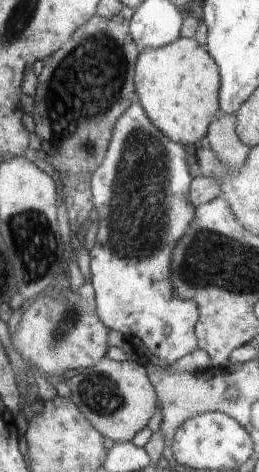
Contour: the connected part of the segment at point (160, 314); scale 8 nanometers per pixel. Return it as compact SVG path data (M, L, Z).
M139 102L131 104L130 108L127 108L126 112L118 118L113 128L104 160L95 170L91 178L92 198L98 211L97 221L99 223L96 244L94 244L92 250L89 251L90 282L93 286L97 306L96 312L102 324L106 325L106 328L122 332L128 341L132 340L132 338L140 340L140 344L143 346L144 358L146 361L148 360L150 365L160 365L161 367L171 366L177 360L194 352L194 350L198 348L195 333L195 326L199 319L198 306L196 306L194 302L190 302L190 300L178 300L178 296L174 296L170 268L174 246L178 244L178 241L182 238L188 226L190 226L190 222L192 222L192 218L194 218L195 214L195 208L192 206L190 198L188 198L192 180L192 174L190 174L190 170L188 170L188 154L186 154L186 148L184 148L182 144L176 144L173 140L166 138L166 136L152 124L152 121L148 118L148 115L144 112Z

